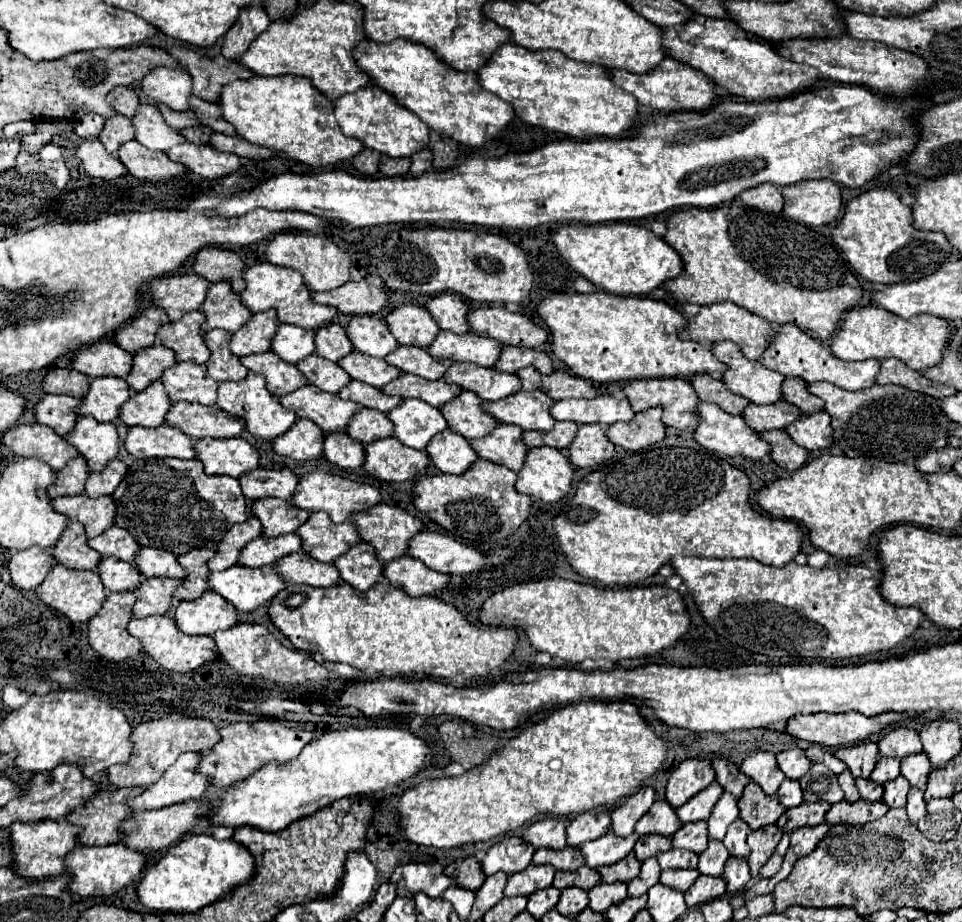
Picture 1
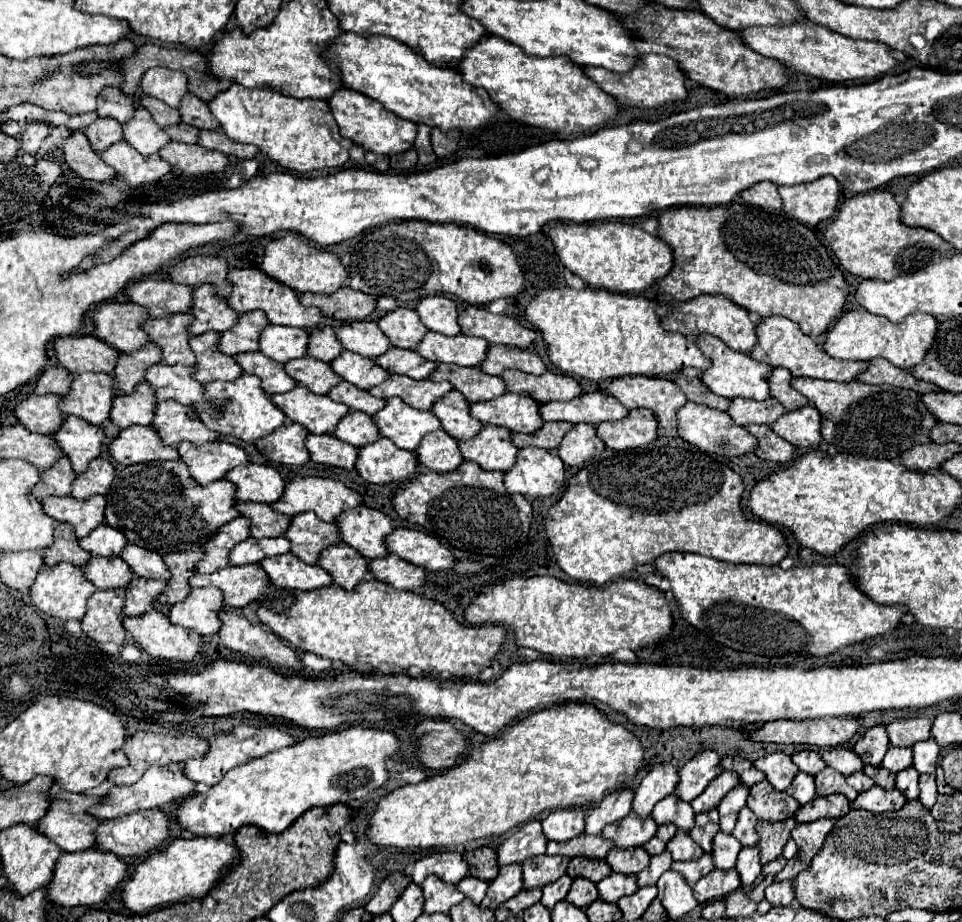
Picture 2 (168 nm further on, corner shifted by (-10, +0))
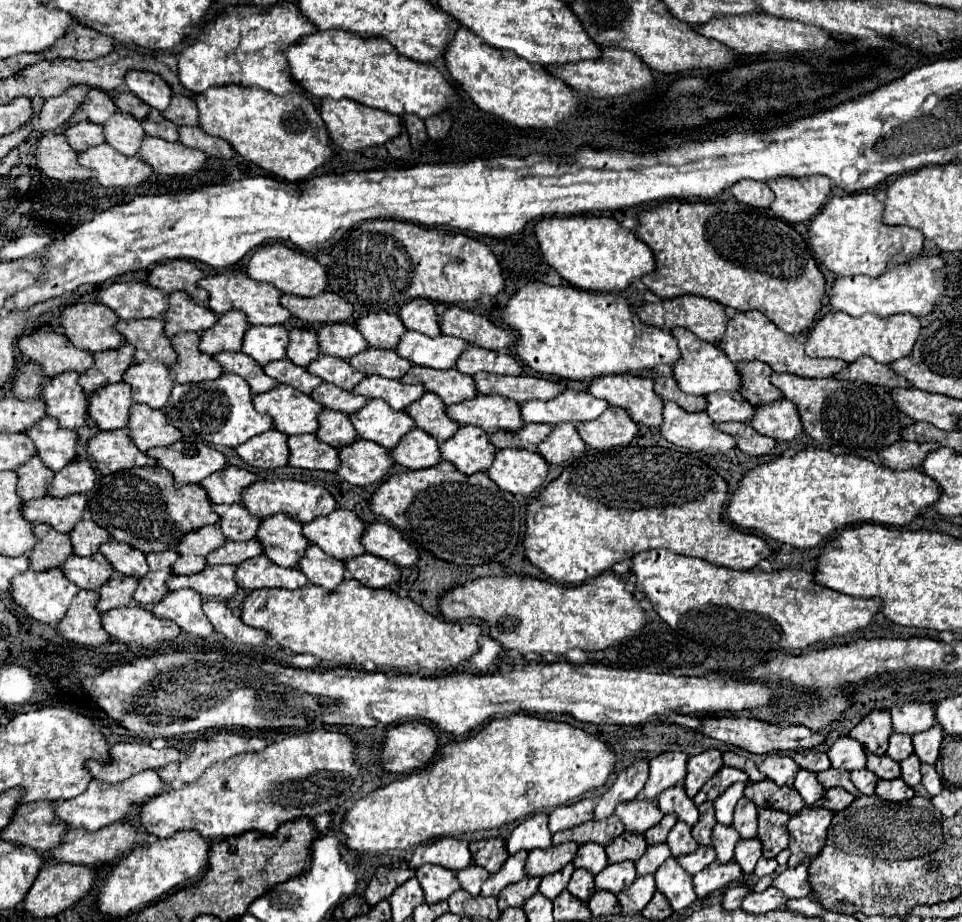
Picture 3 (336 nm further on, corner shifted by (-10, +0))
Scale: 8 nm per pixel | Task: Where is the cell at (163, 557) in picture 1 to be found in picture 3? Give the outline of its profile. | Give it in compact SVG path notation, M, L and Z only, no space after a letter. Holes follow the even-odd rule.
M111 538L105 544L101 544L99 552L109 560L113 570L117 570L119 574L141 578L149 570L145 554L137 552L137 548L133 548L131 544L121 544Z

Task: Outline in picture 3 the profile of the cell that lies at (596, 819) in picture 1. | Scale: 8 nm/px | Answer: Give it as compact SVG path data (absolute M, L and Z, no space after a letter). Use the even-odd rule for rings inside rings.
M637 760L629 768L621 770L611 788L599 798L595 806L595 820L611 816L617 804L637 798L647 782L647 776L649 776L649 764L645 760Z

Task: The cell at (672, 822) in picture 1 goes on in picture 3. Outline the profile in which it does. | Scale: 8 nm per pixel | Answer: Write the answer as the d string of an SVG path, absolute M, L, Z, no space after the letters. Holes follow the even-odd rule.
M675 784L673 788L667 788L665 792L661 792L659 798L657 798L657 802L659 802L659 808L661 808L665 814L673 812L673 814L677 814L679 820L687 822L689 826L693 826L693 824L697 822L697 818L699 818L697 806L695 806L693 800L685 794L683 784Z

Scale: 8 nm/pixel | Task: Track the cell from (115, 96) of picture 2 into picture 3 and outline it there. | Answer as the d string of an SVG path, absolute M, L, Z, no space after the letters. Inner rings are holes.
M93 88L85 96L85 100L81 104L81 110L87 114L87 120L95 122L95 124L103 124L105 120L109 120L109 116L113 116L117 112L113 100L105 92L101 92L97 88Z

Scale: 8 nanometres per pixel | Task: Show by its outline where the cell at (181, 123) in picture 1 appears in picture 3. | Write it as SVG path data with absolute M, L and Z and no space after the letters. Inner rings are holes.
M119 92L113 98L113 102L115 102L115 106L117 106L119 112L131 114L137 120L145 120L145 116L149 114L149 106L147 104L141 104L141 100L137 100L137 96L133 96L131 92Z

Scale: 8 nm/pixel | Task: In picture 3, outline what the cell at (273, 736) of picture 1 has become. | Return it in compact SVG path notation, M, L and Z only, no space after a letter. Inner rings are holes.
M221 732L207 740L199 740L193 744L193 750L179 760L177 764L167 764L157 770L159 778L165 782L179 780L183 784L193 782L205 772L205 768L213 762L229 760L231 756L243 754L243 752L255 752L265 748L267 742L257 736L239 736L233 732Z

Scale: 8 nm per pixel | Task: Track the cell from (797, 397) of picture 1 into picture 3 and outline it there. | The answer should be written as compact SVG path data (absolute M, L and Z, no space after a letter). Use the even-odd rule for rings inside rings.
M759 360L739 362L737 372L741 378L739 394L749 404L761 406L761 404L769 404L769 402L781 398L781 392L777 392L773 388L773 384L769 384L769 376L773 374L773 370L767 364L761 364Z

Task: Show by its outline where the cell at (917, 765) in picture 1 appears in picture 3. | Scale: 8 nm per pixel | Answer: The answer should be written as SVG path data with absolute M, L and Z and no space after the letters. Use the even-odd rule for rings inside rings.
M935 724L933 728L929 728L925 732L917 732L911 738L913 738L915 754L919 756L919 760L927 762L927 764L935 764L935 760L939 756L939 746L943 740L943 728L939 724Z

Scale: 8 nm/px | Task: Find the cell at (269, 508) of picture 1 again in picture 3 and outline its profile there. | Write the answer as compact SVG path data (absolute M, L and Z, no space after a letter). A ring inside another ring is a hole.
M213 504L213 510L219 514L219 528L227 540L249 540L257 534L257 520L249 516L241 504Z

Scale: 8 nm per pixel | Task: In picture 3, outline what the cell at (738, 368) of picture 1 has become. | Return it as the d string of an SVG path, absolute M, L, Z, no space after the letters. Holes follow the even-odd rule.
M677 326L671 328L671 334L677 338L679 352L681 352L681 358L673 364L673 378L677 386L681 388L681 392L705 396L717 390L737 390L739 388L739 376L737 376L735 364L719 348L715 348L715 344L697 340L697 336L693 336L689 330L677 328Z

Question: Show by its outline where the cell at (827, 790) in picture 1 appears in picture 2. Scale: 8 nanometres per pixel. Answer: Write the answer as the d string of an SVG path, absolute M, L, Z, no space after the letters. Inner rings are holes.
M825 768L819 774L815 774L815 786L817 786L817 796L829 796L829 794L845 794L849 802L857 798L857 792L845 782L845 776L835 772L833 768Z

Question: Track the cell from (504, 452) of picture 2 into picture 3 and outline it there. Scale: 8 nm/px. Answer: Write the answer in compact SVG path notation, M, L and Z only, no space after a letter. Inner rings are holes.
M461 426L449 440L439 444L439 452L443 460L451 462L463 474L489 468L495 456L487 434L473 426Z

